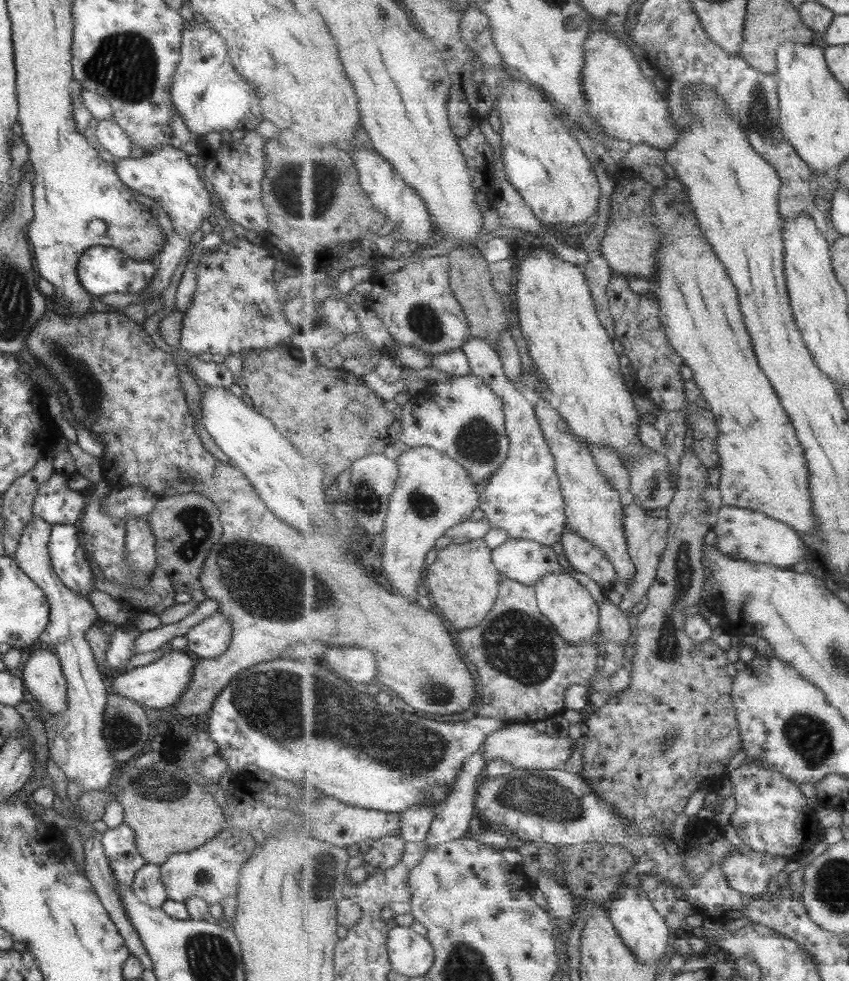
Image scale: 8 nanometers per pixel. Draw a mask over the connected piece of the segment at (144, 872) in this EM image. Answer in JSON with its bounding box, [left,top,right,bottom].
[130,863,166,907]

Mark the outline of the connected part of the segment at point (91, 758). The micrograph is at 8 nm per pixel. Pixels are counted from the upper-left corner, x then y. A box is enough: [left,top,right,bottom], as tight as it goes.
[12,514,114,792]

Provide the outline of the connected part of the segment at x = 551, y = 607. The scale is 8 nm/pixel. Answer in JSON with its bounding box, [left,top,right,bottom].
[534,572,600,644]

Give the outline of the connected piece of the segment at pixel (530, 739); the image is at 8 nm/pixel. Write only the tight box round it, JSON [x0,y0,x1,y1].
[482,722,573,770]

